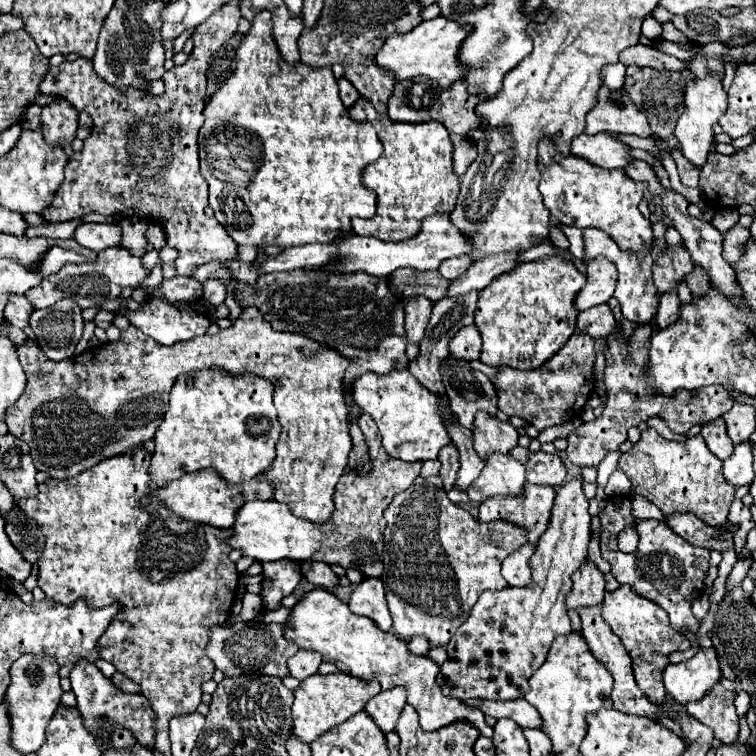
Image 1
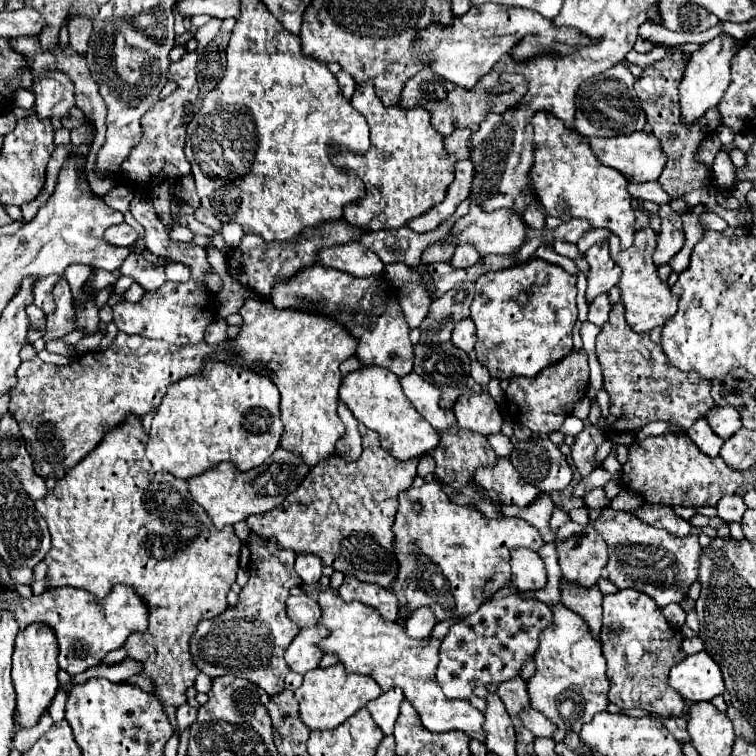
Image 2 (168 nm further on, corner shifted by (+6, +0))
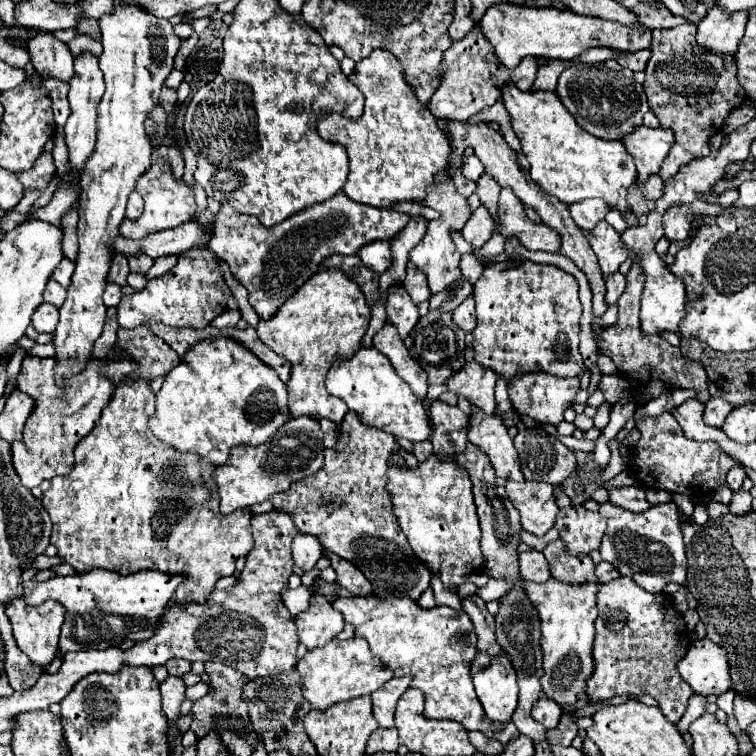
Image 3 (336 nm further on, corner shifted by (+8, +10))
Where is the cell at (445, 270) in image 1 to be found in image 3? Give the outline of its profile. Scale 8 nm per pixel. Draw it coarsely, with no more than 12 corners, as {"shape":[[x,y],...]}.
{"shape":[[484,207],[462,229],[474,249],[490,239],[494,221]]}

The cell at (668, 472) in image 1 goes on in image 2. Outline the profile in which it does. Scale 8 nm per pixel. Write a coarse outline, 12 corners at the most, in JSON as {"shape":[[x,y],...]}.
{"shape":[[686,433],[630,445],[622,483],[650,503],[716,507],[744,483]]}

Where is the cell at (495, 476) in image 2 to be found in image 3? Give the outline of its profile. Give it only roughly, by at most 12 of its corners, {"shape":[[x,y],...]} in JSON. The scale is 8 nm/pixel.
{"shape":[[474,405],[468,441],[488,455],[496,477],[524,481],[500,415]]}

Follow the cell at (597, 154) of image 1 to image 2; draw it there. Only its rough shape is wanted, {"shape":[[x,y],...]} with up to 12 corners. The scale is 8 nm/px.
{"shape":[[646,131],[590,139],[602,165],[634,183],[656,181],[666,165]]}

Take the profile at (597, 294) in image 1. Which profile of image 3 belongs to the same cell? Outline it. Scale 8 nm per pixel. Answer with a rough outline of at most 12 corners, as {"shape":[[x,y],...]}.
{"shape":[[600,221],[588,241],[608,277],[626,261],[620,233]]}

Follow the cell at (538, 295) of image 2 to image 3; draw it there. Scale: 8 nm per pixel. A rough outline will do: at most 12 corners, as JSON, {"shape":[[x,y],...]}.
{"shape":[[532,261],[474,283],[474,359],[582,375],[576,279]]}

